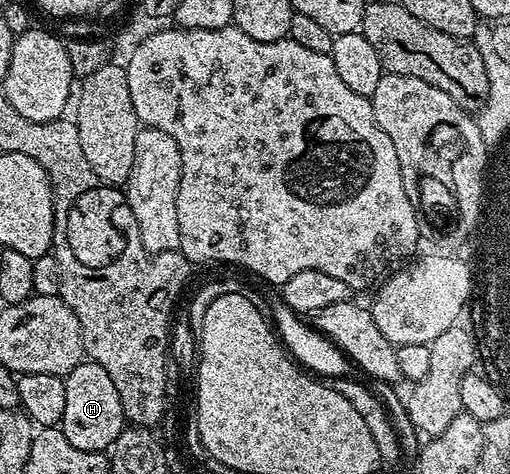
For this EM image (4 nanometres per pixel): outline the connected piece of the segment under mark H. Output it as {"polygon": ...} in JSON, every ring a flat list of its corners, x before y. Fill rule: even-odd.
{"polygon":[[81,361,70,374,63,376,63,380,66,385,66,413,62,413,59,428,66,441,70,441,74,449,107,452,126,426,122,401,118,401,118,389,114,389,110,373,106,373,102,365]]}

